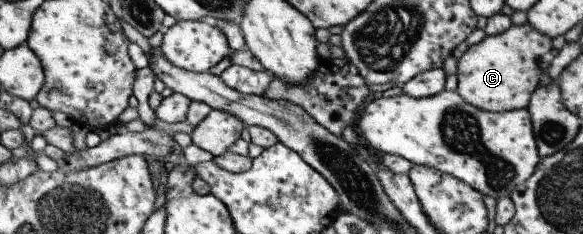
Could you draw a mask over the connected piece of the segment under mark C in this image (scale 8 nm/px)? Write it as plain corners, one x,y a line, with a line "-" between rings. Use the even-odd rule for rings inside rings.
529,23
511,25
501,34
485,35
485,37
474,45
469,45
465,52
456,62
457,87
455,92
470,105
482,111
500,113
513,109
526,108
531,93
542,82
541,76
544,73
545,61
549,58
551,39
538,30
535,30

